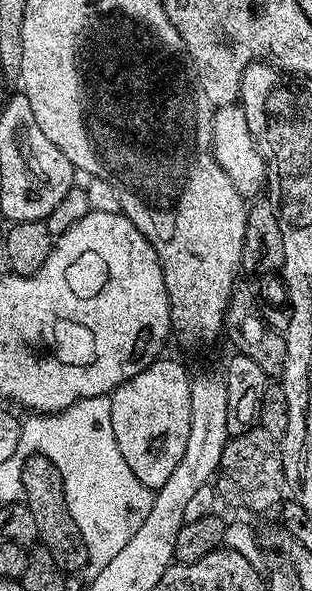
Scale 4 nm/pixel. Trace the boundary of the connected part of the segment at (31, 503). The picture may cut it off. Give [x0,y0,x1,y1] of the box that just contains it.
[20,461,88,573]

